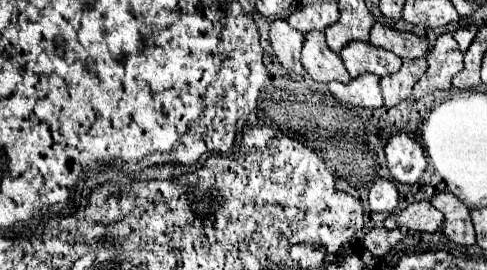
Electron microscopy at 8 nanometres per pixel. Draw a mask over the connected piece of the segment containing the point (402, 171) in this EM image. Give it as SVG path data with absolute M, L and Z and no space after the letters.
M394 134L386 144L388 170L396 182L414 184L420 180L426 168L426 156L422 146L408 134Z

